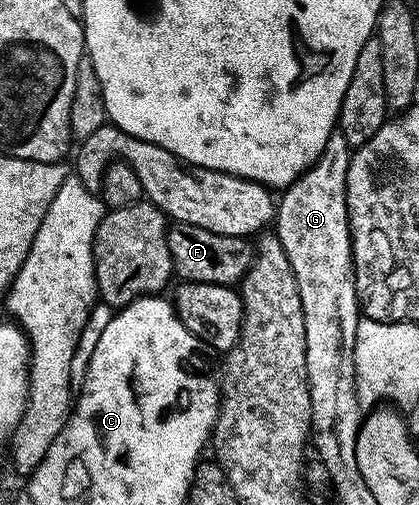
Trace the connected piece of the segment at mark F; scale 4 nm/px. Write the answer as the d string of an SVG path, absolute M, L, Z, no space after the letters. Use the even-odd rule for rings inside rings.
M172 223L167 229L169 254L175 267L174 275L180 281L209 282L210 284L238 285L251 269L253 244L242 236L213 234L213 230L201 230L201 226Z

